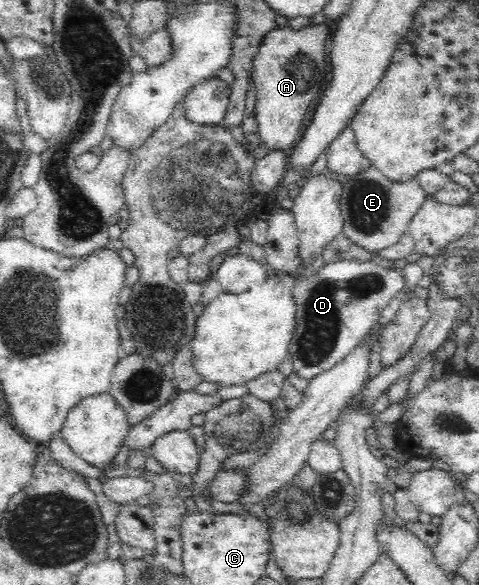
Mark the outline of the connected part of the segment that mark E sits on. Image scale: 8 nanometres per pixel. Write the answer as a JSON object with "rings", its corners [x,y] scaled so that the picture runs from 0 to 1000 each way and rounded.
{"rings":[[[770,285],[754,296],[724,303],[710,357],[720,374],[714,400],[772,434],[825,419],[852,397],[858,374],[871,366],[891,340],[868,304],[846,313],[812,308],[783,285]]]}

